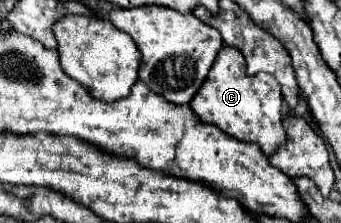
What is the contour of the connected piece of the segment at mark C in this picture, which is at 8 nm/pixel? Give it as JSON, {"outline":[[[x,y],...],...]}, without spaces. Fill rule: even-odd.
{"outline":[[[223,46],[219,50],[207,80],[191,100],[191,108],[201,120],[217,126],[241,142],[257,144],[267,156],[271,156],[275,148],[279,148],[279,144],[285,140],[285,130],[281,124],[283,96],[279,82],[271,74],[249,76],[245,72],[243,54],[233,46]]]}

